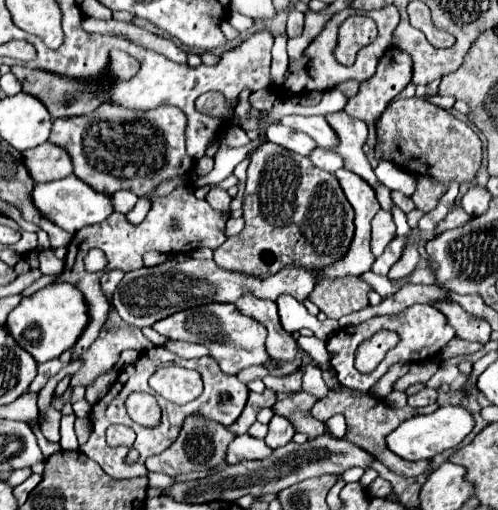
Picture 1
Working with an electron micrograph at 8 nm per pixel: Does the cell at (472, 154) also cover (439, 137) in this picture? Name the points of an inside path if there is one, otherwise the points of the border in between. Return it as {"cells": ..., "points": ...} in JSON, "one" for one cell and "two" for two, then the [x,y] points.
{"cells":"one","points":[[459,137]]}

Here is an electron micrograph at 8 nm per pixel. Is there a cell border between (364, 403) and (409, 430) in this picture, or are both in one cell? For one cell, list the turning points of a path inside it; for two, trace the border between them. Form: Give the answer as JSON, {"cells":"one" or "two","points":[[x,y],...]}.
{"cells":"two","points":[[400,456],[388,449],[386,437],[392,434],[392,431],[397,429],[404,421],[418,415],[431,413]]}

